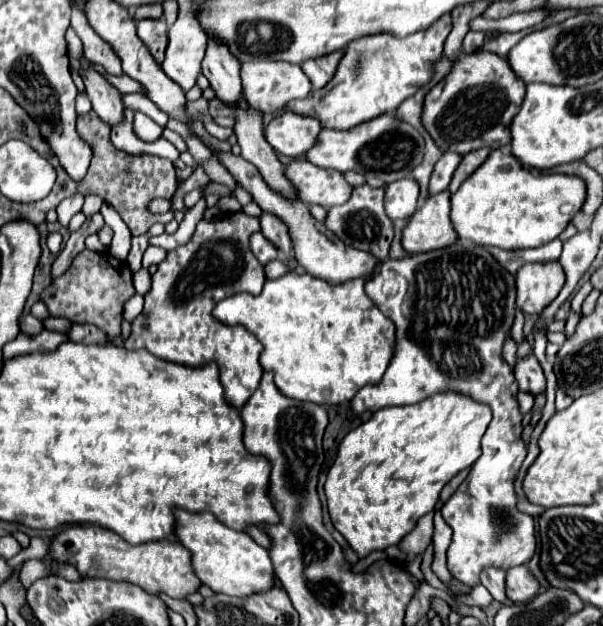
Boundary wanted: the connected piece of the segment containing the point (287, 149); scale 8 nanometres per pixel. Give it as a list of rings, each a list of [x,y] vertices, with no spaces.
[[[280,112],[274,116],[266,130],[264,138],[268,144],[288,158],[300,158],[316,142],[316,134],[322,130],[320,122],[310,116],[298,116],[294,112]]]

